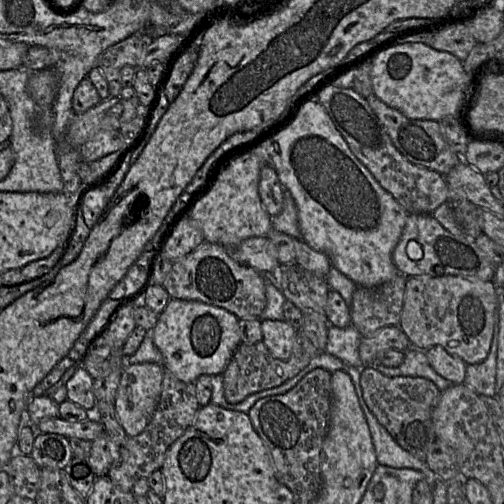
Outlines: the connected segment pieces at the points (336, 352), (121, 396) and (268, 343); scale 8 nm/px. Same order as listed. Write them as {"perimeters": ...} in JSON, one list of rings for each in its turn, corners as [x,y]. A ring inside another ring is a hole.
{"perimeters":[[[[329,325],[324,352],[339,358],[350,366],[361,369],[365,367],[359,356],[361,338],[359,332],[352,326],[338,328]]],[[[158,363],[125,366],[113,401],[119,423],[128,437],[140,434],[150,422],[160,400],[164,368]]],[[[262,320],[262,341],[273,357],[288,360],[292,354],[296,331],[285,321]]]]}

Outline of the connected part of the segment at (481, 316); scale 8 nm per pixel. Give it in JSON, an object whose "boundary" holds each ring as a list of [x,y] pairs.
{"boundary":[[[460,276],[407,277],[398,327],[410,344],[419,350],[441,346],[467,365],[481,363],[489,355],[497,323],[498,299],[495,290],[492,281]]]}

